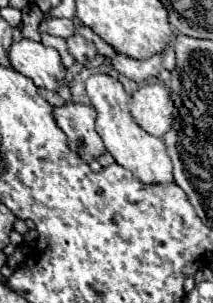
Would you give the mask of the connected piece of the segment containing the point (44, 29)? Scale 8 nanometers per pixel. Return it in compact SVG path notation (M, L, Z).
M50 17L50 19L44 19L38 23L38 31L40 33L52 33L56 37L62 37L62 39L68 39L76 33L76 25L72 19L56 19L56 17Z

